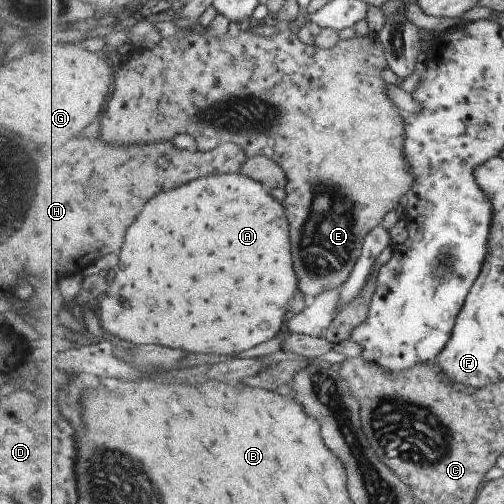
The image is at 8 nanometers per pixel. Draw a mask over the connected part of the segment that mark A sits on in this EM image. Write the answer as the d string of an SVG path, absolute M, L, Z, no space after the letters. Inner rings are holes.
M242 172L200 178L153 198L137 224L129 228L118 259L113 290L109 288L107 298L100 302L99 323L103 331L139 346L161 344L201 354L251 350L279 334L289 302L299 288L287 212L261 182ZM223 342L233 344L233 348L215 348Z

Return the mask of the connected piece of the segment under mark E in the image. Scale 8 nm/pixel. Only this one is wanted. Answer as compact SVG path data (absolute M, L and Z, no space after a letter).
M281 29L273 36L263 36L254 32L239 31L235 36L224 33L220 38L199 33L186 36L171 36L158 40L154 46L141 45L125 56L117 71L115 92L103 111L101 138L109 144L151 144L151 142L171 141L177 134L189 134L198 150L210 151L219 148L221 144L237 144L243 148L248 158L257 154L273 156L287 175L287 200L283 202L289 208L289 216L293 216L293 248L297 256L297 272L301 272L301 290L306 300L317 298L323 292L341 289L351 276L354 266L360 256L363 256L363 245L367 234L381 225L385 216L395 210L401 202L401 196L407 195L414 188L417 178L411 174L409 162L405 160L405 116L389 98L387 88L389 83L383 78L388 61L385 56L385 46L379 36L369 34L364 38L343 39L335 47L326 49L305 44L299 41L297 34Z

